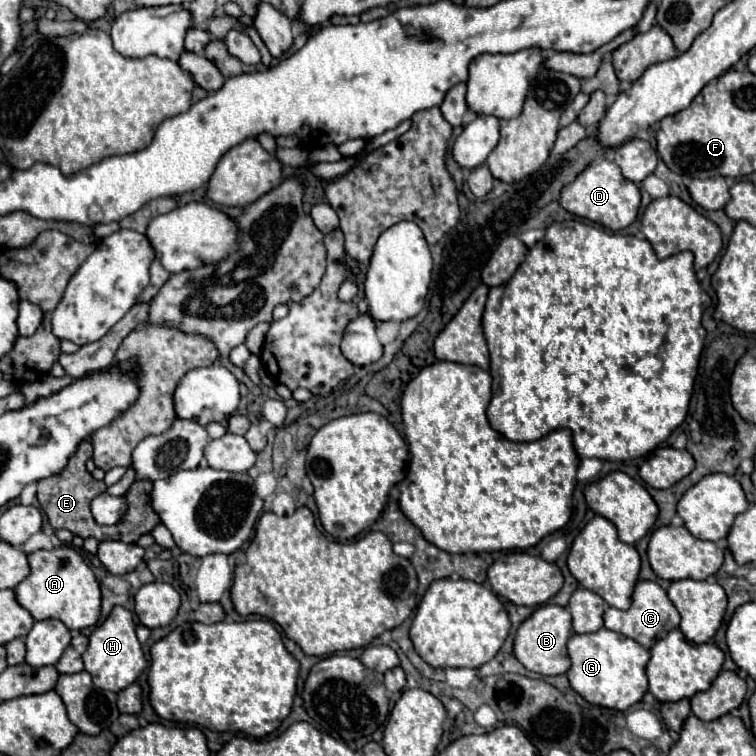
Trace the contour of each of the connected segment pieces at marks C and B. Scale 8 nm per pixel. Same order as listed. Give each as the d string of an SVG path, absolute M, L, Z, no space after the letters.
M637 582L635 592L633 592L633 602L629 606L629 610L617 610L617 608L607 608L603 614L605 620L605 628L623 634L627 638L637 640L641 646L651 648L657 640L661 640L663 636L667 636L671 630L675 630L679 626L679 612L673 606L673 602L667 598L667 592L655 584L655 582Z
M545 604L539 606L517 630L515 634L515 656L517 660L531 672L539 672L545 676L567 674L571 668L571 658L567 654L567 640L571 636L571 614L563 606Z

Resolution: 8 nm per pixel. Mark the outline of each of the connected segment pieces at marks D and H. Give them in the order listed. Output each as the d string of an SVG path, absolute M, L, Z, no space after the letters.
M603 158L601 162L593 162L583 172L579 172L577 178L561 190L559 202L567 212L575 216L597 222L609 230L623 230L637 218L641 206L641 194L635 182L623 178L615 162Z
M115 606L111 610L111 614L107 616L107 620L91 634L89 646L83 654L83 662L85 662L85 670L91 672L97 688L107 688L111 692L121 692L123 688L127 688L129 684L133 684L137 680L137 676L147 666L147 660L143 656L141 644L139 644L137 634L135 634L133 614L127 608Z

